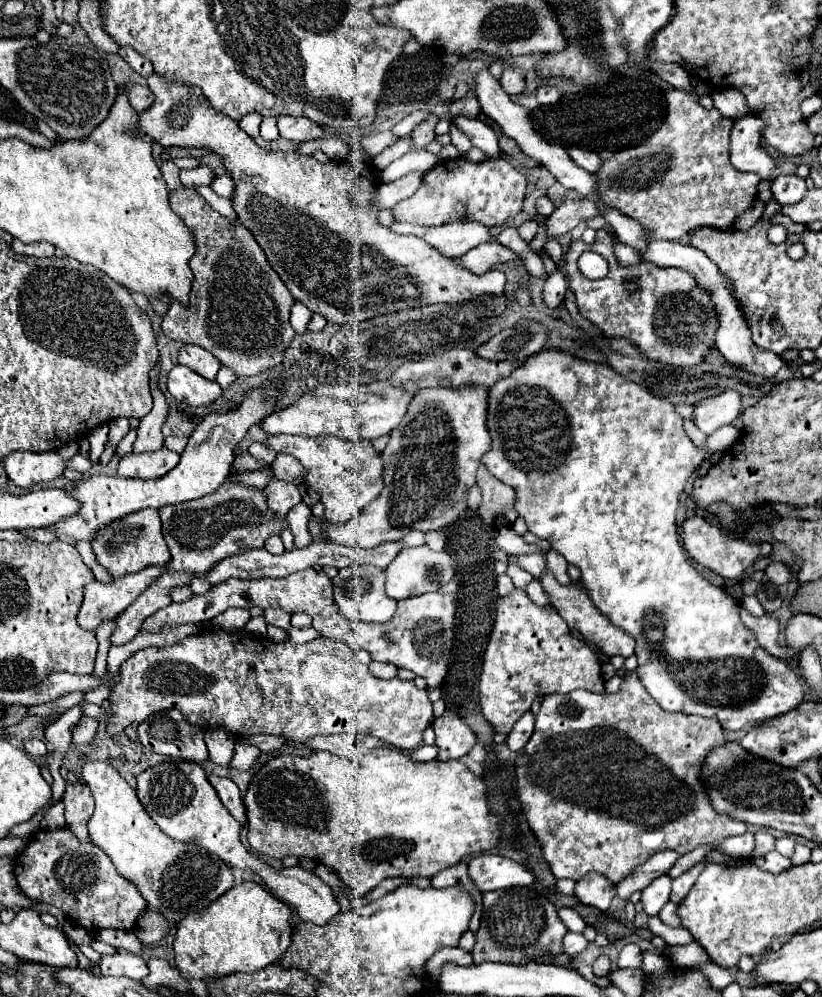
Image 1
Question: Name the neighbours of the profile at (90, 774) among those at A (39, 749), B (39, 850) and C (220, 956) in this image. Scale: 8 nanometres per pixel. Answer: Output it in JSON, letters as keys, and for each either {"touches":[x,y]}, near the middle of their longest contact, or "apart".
{"A":"apart","B":{"touches":[119,872]},"C":{"touches":[203,908]}}

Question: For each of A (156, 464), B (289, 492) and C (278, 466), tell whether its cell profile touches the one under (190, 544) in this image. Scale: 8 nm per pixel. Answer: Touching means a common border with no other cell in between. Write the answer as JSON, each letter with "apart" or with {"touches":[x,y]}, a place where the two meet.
{"A":"apart","B":{"touches":[269,508]},"C":"apart"}

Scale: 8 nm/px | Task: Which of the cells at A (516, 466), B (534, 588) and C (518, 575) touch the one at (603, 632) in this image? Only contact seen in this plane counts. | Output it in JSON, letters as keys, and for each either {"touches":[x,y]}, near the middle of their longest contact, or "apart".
{"A":{"touches":[608,618]},"B":{"touches":[544,590]},"C":{"touches":[523,568]}}

